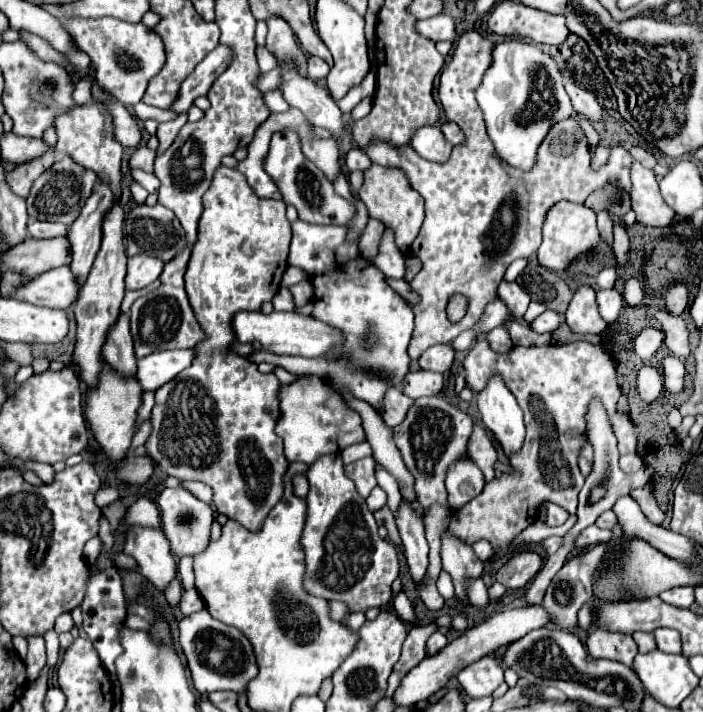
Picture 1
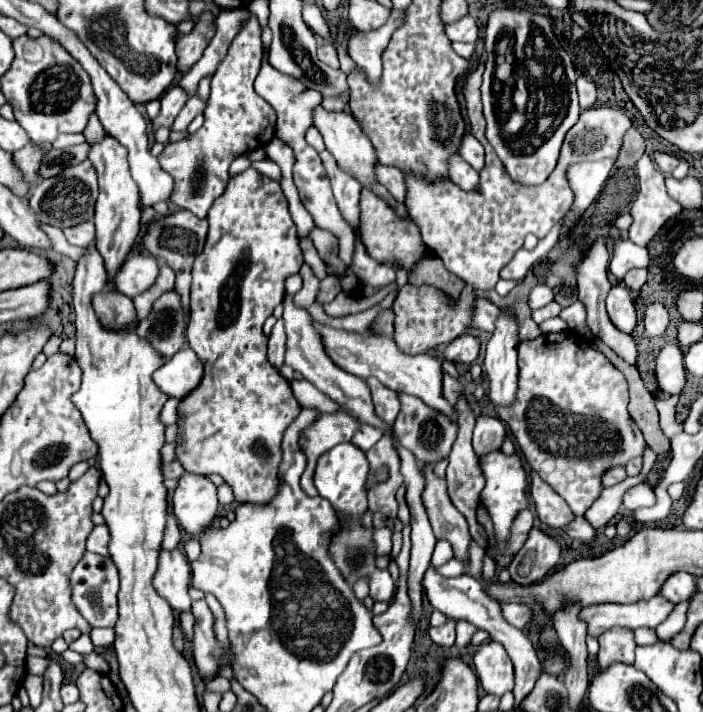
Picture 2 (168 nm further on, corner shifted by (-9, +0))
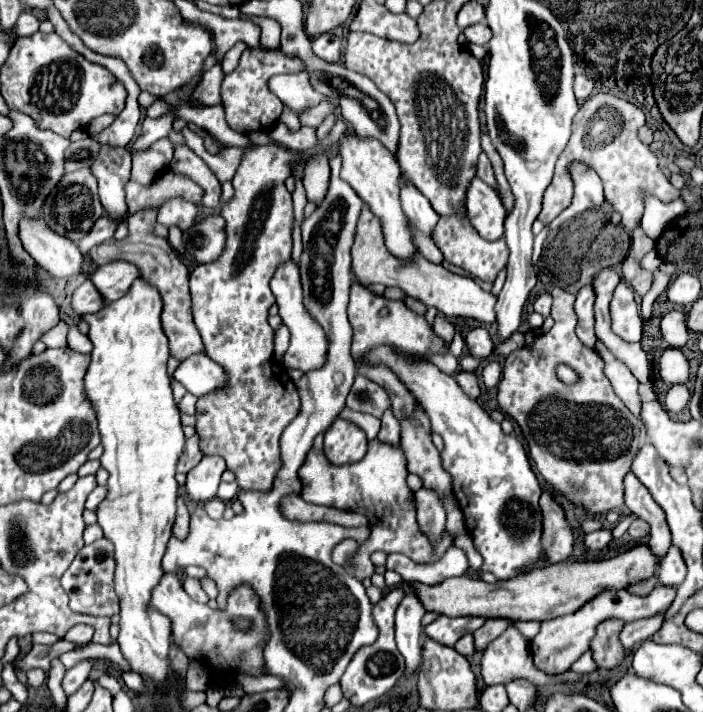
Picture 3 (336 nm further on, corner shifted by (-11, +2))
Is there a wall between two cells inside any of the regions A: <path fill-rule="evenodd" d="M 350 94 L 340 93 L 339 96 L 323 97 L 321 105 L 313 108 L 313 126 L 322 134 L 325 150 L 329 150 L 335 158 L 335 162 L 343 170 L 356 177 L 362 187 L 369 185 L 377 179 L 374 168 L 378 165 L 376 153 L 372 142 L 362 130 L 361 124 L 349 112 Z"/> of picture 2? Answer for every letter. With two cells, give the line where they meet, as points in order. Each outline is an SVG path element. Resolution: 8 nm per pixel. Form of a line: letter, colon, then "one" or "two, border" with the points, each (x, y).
A: two, border (321, 104), (328, 110), (347, 110)

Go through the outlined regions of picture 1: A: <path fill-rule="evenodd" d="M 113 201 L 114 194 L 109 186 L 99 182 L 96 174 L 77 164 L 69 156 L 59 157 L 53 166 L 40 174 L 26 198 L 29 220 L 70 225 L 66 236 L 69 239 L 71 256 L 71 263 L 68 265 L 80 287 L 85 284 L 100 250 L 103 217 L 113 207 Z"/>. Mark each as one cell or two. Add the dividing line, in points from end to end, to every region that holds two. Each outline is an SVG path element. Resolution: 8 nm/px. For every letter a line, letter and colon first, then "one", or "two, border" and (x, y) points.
A: two, border (98, 181), (93, 186), (77, 217), (69, 224)

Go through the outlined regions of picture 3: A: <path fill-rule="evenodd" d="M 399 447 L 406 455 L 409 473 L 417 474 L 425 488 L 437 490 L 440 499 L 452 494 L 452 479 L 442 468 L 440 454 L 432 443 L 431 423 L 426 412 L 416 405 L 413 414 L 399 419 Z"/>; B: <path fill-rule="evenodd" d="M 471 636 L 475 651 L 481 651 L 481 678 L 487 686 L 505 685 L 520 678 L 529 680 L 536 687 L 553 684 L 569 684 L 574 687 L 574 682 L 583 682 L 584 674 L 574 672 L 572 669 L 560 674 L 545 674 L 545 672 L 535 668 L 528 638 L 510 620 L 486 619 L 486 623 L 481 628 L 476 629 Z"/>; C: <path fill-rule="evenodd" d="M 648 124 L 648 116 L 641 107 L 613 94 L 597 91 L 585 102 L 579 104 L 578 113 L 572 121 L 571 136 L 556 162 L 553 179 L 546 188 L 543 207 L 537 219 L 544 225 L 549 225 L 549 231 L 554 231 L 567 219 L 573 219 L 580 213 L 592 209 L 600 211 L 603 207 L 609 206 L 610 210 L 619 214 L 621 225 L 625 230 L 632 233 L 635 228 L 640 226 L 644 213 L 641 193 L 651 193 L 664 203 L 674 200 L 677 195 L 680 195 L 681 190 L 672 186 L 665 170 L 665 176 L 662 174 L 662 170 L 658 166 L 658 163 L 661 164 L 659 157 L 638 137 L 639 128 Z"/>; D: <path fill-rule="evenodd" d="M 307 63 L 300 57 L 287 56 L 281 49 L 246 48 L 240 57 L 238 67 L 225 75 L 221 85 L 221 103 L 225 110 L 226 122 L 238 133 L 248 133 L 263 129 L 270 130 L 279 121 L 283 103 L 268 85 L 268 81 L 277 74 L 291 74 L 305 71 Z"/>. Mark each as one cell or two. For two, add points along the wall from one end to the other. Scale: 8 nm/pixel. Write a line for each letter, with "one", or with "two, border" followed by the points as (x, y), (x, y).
A: one
B: two, border (511, 623), (496, 637), (481, 651)
C: two, border (606, 205), (599, 177), (577, 162), (570, 169), (573, 182), (571, 202), (549, 225)
D: one

